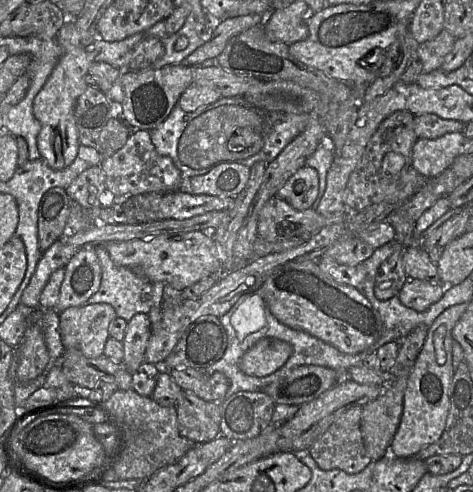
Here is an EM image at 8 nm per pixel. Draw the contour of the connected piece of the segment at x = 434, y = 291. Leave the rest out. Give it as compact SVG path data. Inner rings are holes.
M408 279L398 293L400 302L417 312L426 311L444 294L444 285L438 281Z

